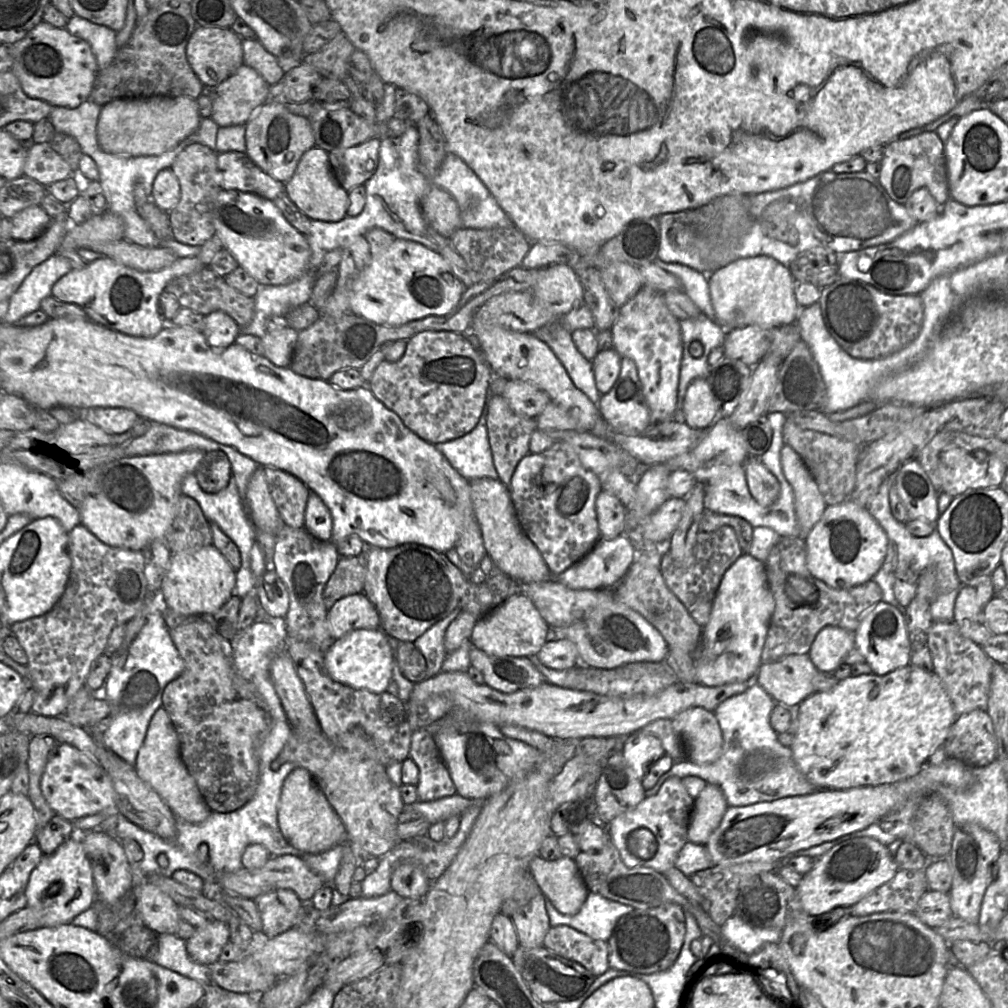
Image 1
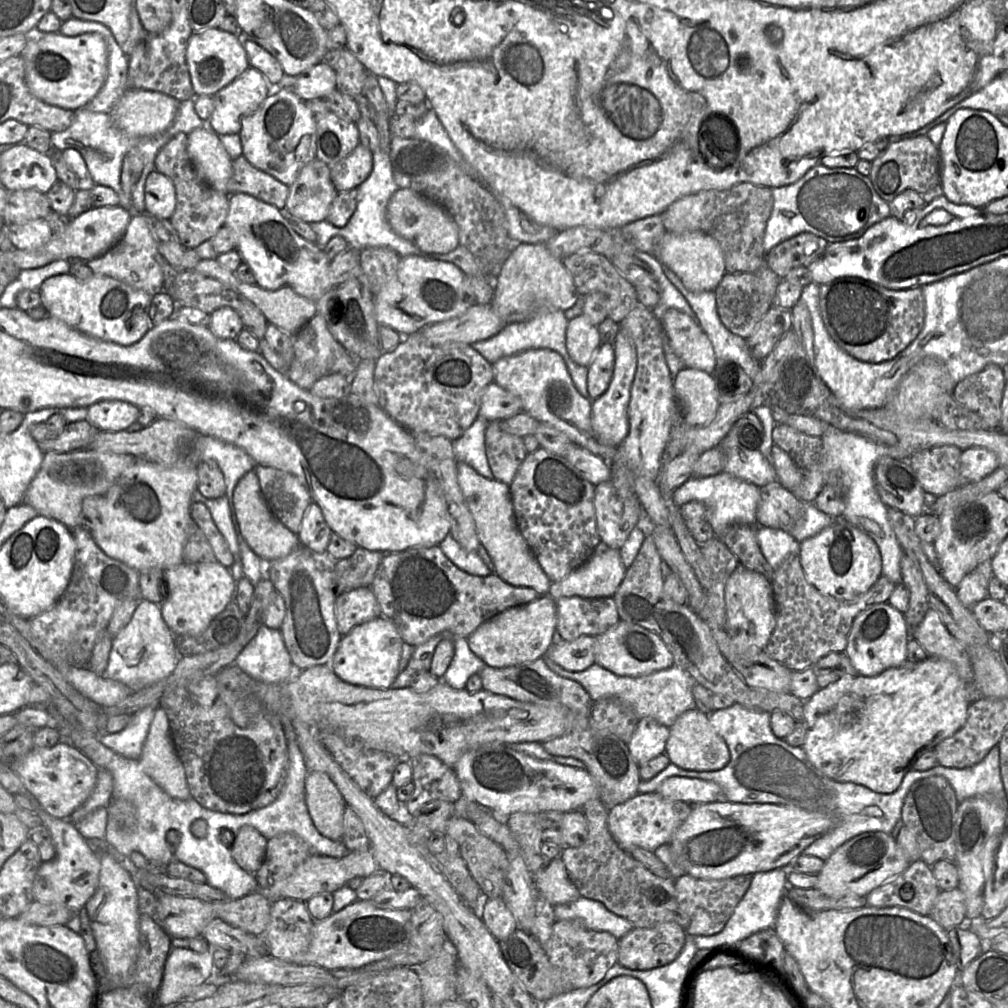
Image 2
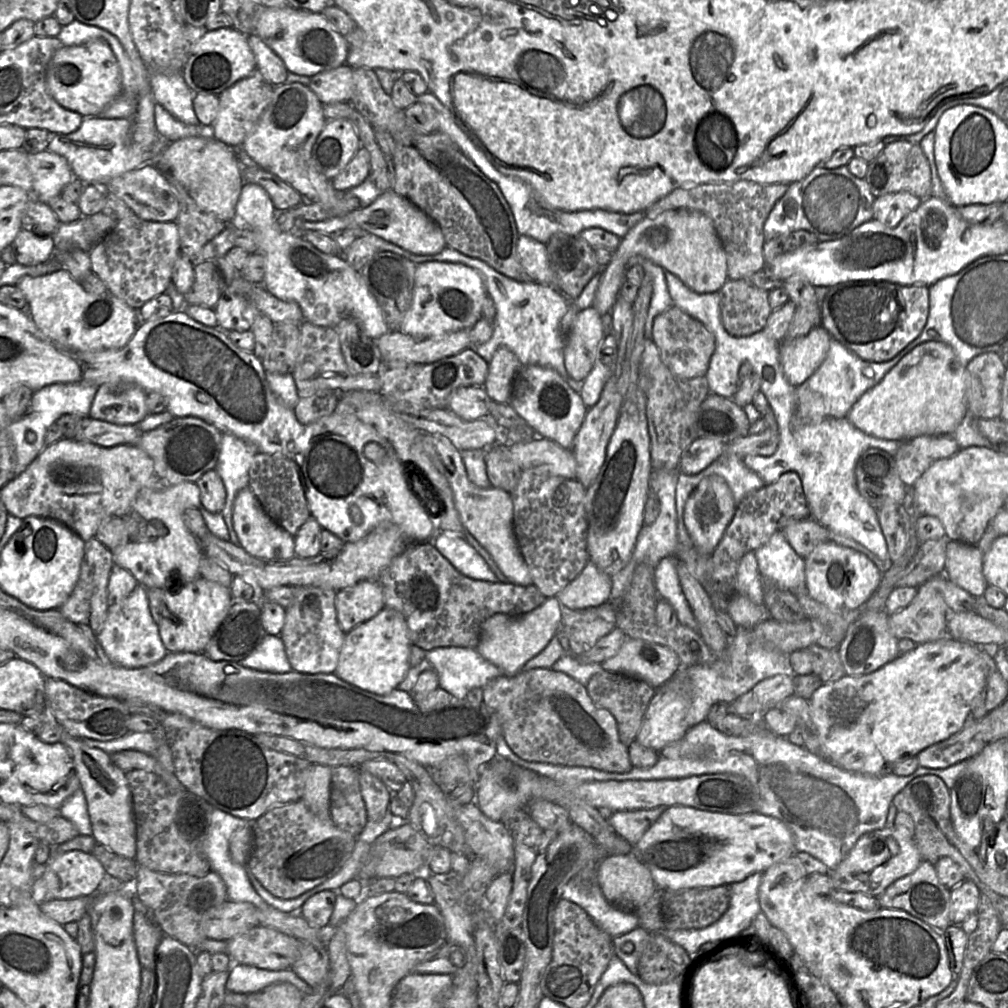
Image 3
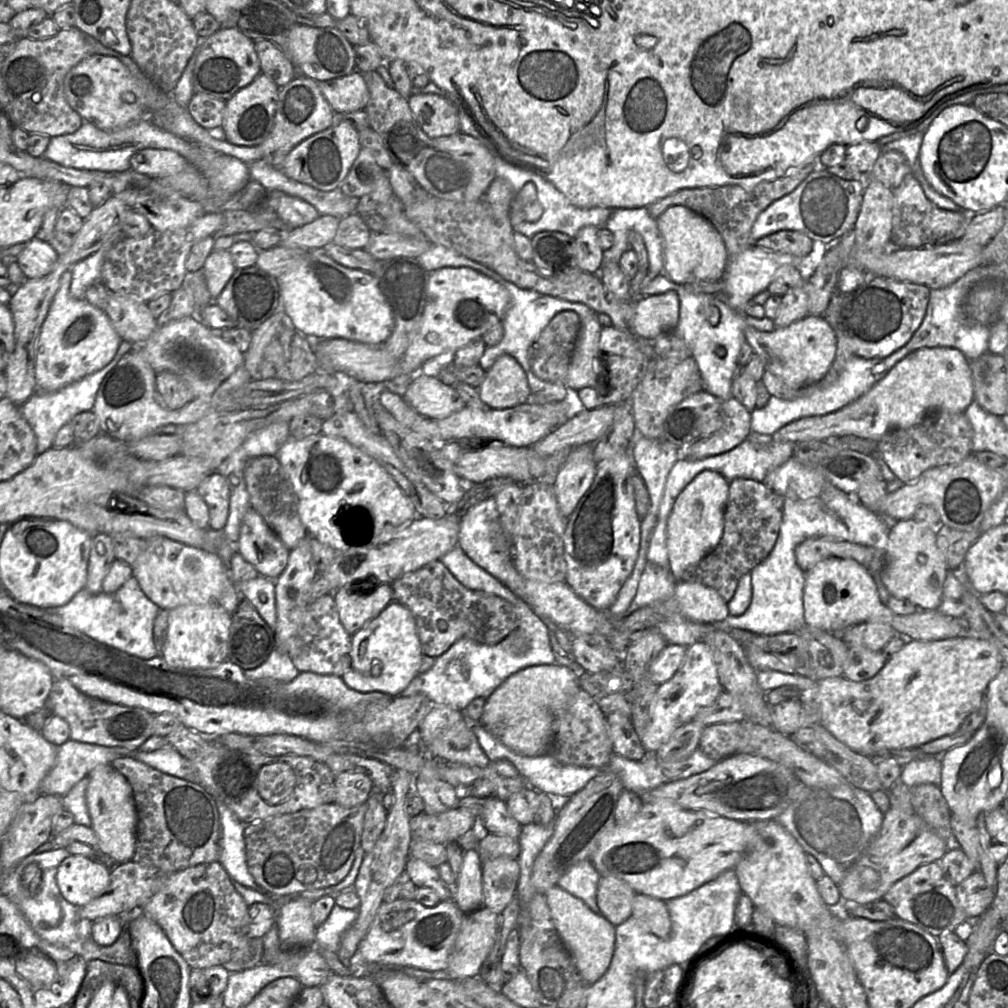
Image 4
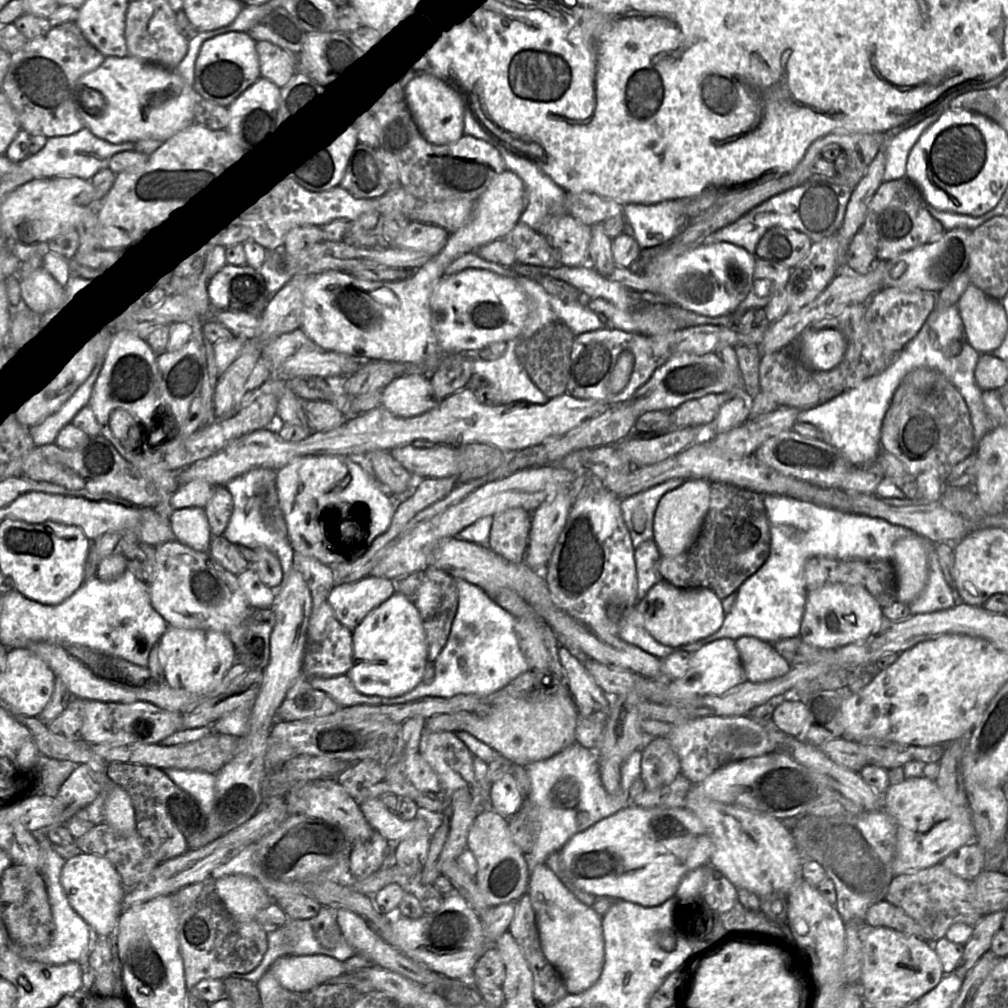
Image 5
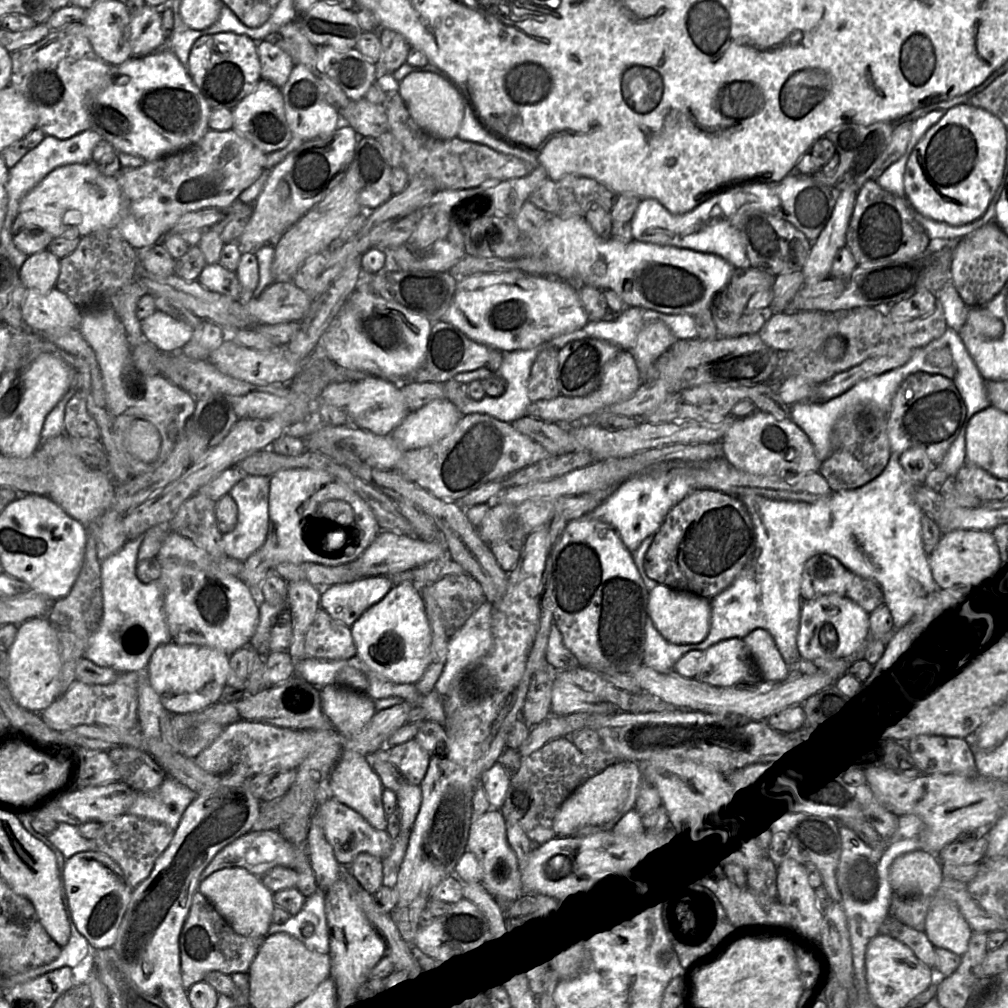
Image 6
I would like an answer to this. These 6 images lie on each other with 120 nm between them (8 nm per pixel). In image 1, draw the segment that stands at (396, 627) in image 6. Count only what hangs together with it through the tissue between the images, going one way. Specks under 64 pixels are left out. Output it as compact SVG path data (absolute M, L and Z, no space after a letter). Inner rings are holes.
M356 629L332 640L324 652L328 674L336 681L374 693L386 691L392 679L393 653L389 636L381 629Z

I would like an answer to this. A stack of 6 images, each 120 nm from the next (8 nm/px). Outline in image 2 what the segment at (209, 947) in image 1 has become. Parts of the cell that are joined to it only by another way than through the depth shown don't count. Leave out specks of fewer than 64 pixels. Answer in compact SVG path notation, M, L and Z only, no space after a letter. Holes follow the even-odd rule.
M173 947L165 962L159 989L159 1005L169 1006L189 999L190 992L208 982L214 971L212 947L205 953Z

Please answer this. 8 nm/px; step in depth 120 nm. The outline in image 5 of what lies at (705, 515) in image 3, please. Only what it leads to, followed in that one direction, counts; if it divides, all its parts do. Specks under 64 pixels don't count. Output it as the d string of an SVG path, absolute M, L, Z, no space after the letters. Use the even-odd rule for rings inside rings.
M697 478L686 480L681 486L661 498L653 523L653 539L661 556L679 555L692 545L708 512L710 492L710 482Z

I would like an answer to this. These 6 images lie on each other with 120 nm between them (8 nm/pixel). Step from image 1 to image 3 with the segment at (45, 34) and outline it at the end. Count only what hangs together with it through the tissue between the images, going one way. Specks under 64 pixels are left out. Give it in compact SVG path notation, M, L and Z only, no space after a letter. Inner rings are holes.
M94 39L80 46L62 46L51 59L46 73L50 95L64 108L85 117L98 115L122 93L118 61L104 39Z

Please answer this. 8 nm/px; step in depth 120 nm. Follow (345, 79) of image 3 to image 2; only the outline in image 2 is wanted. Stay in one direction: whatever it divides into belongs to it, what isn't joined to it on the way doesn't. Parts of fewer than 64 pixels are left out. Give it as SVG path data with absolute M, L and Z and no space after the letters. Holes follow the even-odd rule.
M324 61L313 65L296 78L292 89L303 101L325 98L336 89L336 74Z

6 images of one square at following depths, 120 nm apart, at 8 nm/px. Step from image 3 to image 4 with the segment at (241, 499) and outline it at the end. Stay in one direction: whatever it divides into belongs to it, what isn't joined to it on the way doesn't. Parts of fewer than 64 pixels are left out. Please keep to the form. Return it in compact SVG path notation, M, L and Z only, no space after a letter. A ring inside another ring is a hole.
M252 507L243 517L237 551L256 568L260 576L271 580L276 580L285 570L290 554L290 550Z

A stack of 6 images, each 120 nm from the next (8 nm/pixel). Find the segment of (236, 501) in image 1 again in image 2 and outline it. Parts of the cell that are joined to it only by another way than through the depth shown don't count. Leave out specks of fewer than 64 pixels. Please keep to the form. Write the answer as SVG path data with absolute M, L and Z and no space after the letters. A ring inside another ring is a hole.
M196 489L192 494L192 502L202 503L207 507L215 525L225 538L234 556L234 561L240 559L236 531L232 523L229 501L226 494L219 498L210 499L204 497L198 489Z

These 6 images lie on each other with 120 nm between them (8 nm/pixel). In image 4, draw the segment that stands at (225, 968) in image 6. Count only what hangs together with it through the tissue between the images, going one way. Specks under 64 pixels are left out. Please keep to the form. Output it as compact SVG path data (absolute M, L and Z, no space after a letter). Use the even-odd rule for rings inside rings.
M219 862L200 864L169 874L161 889L140 909L166 933L170 942L191 969L205 970L212 966L225 966L231 960L243 957L255 938L243 934L248 905L234 888L233 881Z

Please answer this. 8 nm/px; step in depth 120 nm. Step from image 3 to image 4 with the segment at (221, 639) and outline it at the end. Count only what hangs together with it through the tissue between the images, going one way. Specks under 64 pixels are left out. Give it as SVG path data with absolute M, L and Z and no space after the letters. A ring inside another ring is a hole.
M240 596L232 615L227 660L243 670L251 670L262 665L273 649L273 629L256 608Z

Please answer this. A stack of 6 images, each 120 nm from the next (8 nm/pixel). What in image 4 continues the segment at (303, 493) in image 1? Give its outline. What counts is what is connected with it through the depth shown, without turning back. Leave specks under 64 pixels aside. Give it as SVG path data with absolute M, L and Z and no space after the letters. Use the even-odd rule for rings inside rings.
M259 456L248 461L244 478L251 507L264 519L282 543L291 551L308 533L298 514L298 497L276 456Z

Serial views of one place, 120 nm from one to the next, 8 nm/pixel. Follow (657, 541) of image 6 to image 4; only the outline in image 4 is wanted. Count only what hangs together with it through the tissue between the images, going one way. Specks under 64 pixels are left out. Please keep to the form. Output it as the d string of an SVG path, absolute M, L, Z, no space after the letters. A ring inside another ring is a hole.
M742 478L730 481L724 529L718 545L699 562L687 567L680 579L713 588L728 603L740 578L764 561L773 550L782 524L783 506L783 497L769 489L763 481Z

